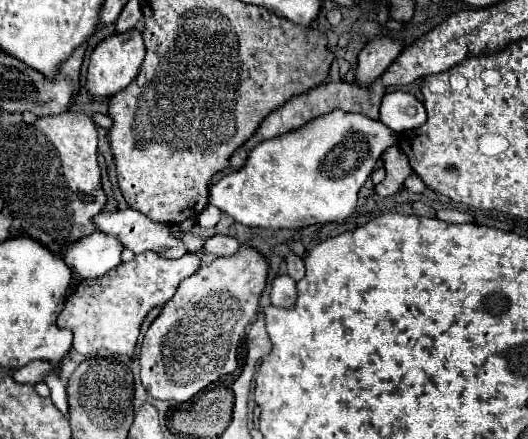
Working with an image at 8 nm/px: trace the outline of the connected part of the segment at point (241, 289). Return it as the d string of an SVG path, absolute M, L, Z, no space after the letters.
M243 243L239 245L235 255L217 257L207 267L201 267L191 277L183 279L175 295L165 303L161 315L149 325L141 345L141 355L139 355L141 381L153 399L185 403L215 379L229 375L237 369L237 345L247 325L253 323L255 315L261 309L261 297L265 291L267 273L269 273L269 263L265 255L259 253L255 247Z

